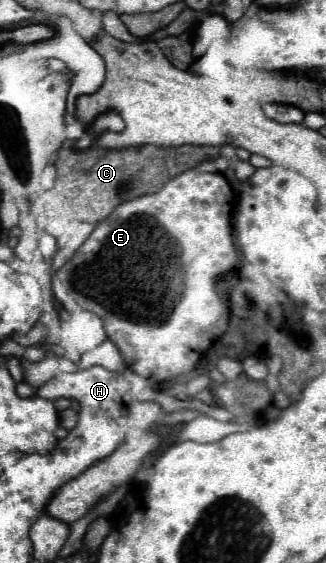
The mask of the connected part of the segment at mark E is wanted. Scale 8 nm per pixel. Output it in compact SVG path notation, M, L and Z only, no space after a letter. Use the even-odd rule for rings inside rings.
M186 170L180 176L172 178L160 192L156 194L146 194L140 196L136 200L124 202L120 204L104 222L100 222L96 226L96 230L90 234L90 238L80 246L80 250L72 256L72 260L68 260L60 270L56 270L56 274L52 276L52 294L56 298L56 304L62 306L64 310L68 310L70 314L80 312L80 310L88 310L100 316L100 320L104 322L106 334L108 338L118 346L118 350L122 352L122 358L126 362L126 366L144 378L154 378L156 382L164 382L170 380L174 376L186 374L190 370L194 370L194 366L198 364L198 360L202 358L202 354L210 348L210 344L220 338L226 328L228 328L228 306L218 298L218 294L214 292L214 280L222 274L226 274L228 270L238 266L238 256L234 250L234 240L232 240L232 228L230 228L230 210L232 210L232 190L228 180L214 172L214 174L204 174L198 170Z

